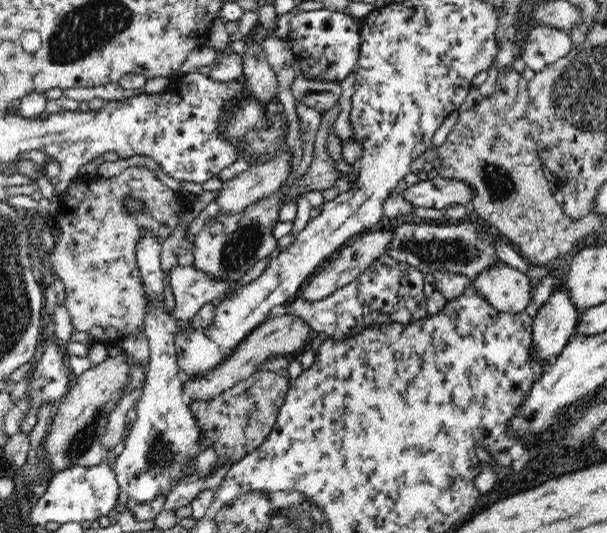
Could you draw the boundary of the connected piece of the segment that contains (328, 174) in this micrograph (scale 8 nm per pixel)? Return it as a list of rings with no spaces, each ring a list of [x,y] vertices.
[[[338,102],[330,111],[323,114],[322,123],[320,124],[319,131],[316,133],[314,141],[313,161],[308,168],[304,178],[297,180],[296,184],[292,186],[290,193],[292,196],[300,192],[310,193],[311,191],[326,191],[327,189],[337,186],[337,183],[344,178],[345,180],[350,179],[342,171],[336,169],[336,161],[332,159],[328,154],[326,146],[326,138],[328,138],[328,132],[330,128],[338,120],[342,109],[340,109],[340,102]]]

